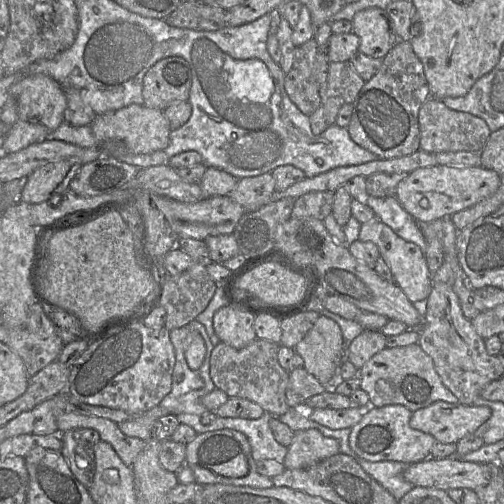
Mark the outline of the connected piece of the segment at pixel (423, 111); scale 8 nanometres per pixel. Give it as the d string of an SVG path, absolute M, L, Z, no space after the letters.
M431 97L420 108L420 150L435 154L439 152L477 152L480 153L491 131L482 118L470 113L456 111L447 107L441 100Z

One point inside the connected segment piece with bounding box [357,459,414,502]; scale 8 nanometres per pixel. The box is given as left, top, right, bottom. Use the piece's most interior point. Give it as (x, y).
(390, 474)

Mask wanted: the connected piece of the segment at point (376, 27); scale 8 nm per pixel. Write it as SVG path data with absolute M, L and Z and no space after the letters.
M377 7L356 12L352 32L360 39L358 51L371 58L384 59L397 43L403 42L391 29L386 11Z

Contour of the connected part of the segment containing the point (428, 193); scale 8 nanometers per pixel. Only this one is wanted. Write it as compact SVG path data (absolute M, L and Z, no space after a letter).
M435 165L409 173L396 188L394 196L417 221L428 222L470 208L491 197L500 187L499 175L482 166Z

